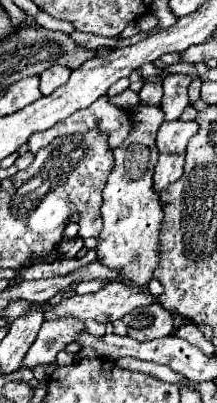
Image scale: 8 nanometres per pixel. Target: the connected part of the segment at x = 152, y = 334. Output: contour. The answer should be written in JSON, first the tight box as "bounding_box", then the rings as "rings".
{"bounding_box":[123,303,173,341],"rings":[[[159,303],[137,307],[135,311],[123,317],[127,325],[127,335],[137,341],[151,341],[159,337],[167,337],[173,331],[173,317]]]}

